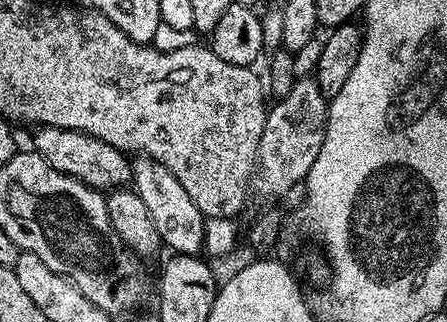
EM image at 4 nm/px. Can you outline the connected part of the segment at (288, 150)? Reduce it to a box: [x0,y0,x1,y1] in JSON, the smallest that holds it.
[257,77,328,200]

